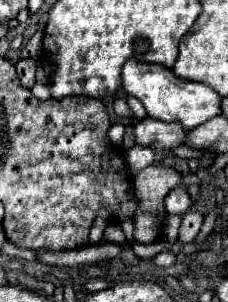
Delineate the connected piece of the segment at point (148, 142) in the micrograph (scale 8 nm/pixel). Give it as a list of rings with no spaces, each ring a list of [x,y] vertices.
[[[144,118],[134,124],[134,142],[154,150],[170,150],[182,144],[188,132],[180,124],[168,124],[156,118]]]

